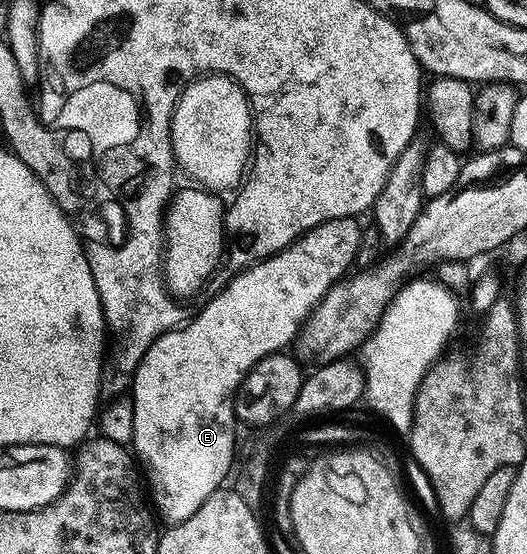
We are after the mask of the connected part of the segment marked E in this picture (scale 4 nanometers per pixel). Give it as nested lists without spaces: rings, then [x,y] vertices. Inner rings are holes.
[[[355,217],[325,221],[321,225],[314,227],[313,230],[306,231],[305,234],[300,235],[285,250],[278,251],[276,255],[268,255],[250,264],[246,269],[240,270],[239,274],[230,276],[222,284],[224,287],[196,313],[195,319],[188,318],[186,322],[176,327],[175,330],[167,331],[160,339],[153,341],[153,345],[139,362],[139,367],[135,370],[133,376],[133,392],[135,391],[135,395],[133,394],[133,402],[135,404],[135,412],[133,413],[133,433],[135,434],[133,451],[137,456],[138,462],[142,466],[144,463],[151,470],[151,487],[155,490],[153,507],[157,512],[158,518],[162,522],[164,519],[164,524],[180,523],[189,517],[193,517],[193,513],[197,513],[197,509],[201,509],[201,505],[205,505],[207,498],[224,486],[223,477],[231,465],[231,458],[235,455],[235,427],[237,428],[237,420],[235,418],[235,405],[232,396],[238,392],[239,386],[243,383],[243,376],[247,372],[252,371],[266,355],[274,355],[290,348],[287,346],[294,339],[297,339],[297,336],[302,332],[303,324],[307,322],[307,318],[311,315],[313,308],[323,300],[325,293],[334,283],[338,283],[340,279],[344,278],[352,270],[355,254],[363,236],[359,222],[360,220]]]

